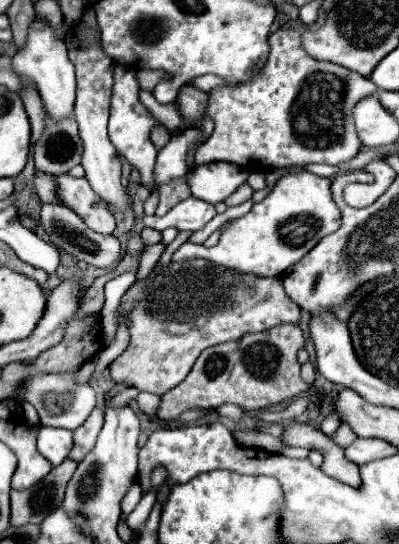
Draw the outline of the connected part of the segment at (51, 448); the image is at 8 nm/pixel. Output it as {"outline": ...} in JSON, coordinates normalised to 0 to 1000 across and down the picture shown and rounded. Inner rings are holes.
{"outline":[[[105,783],[95,794],[95,831],[145,857],[180,827],[180,794],[165,787]]]}

